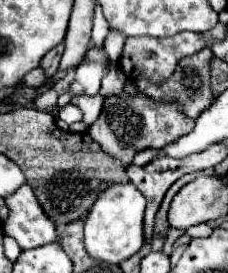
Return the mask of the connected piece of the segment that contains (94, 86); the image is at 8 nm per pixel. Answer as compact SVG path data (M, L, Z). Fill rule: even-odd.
M80 63L76 69L76 77L72 89L58 97L57 106L68 105L72 95L96 95L100 91L100 81L104 77L106 63Z

